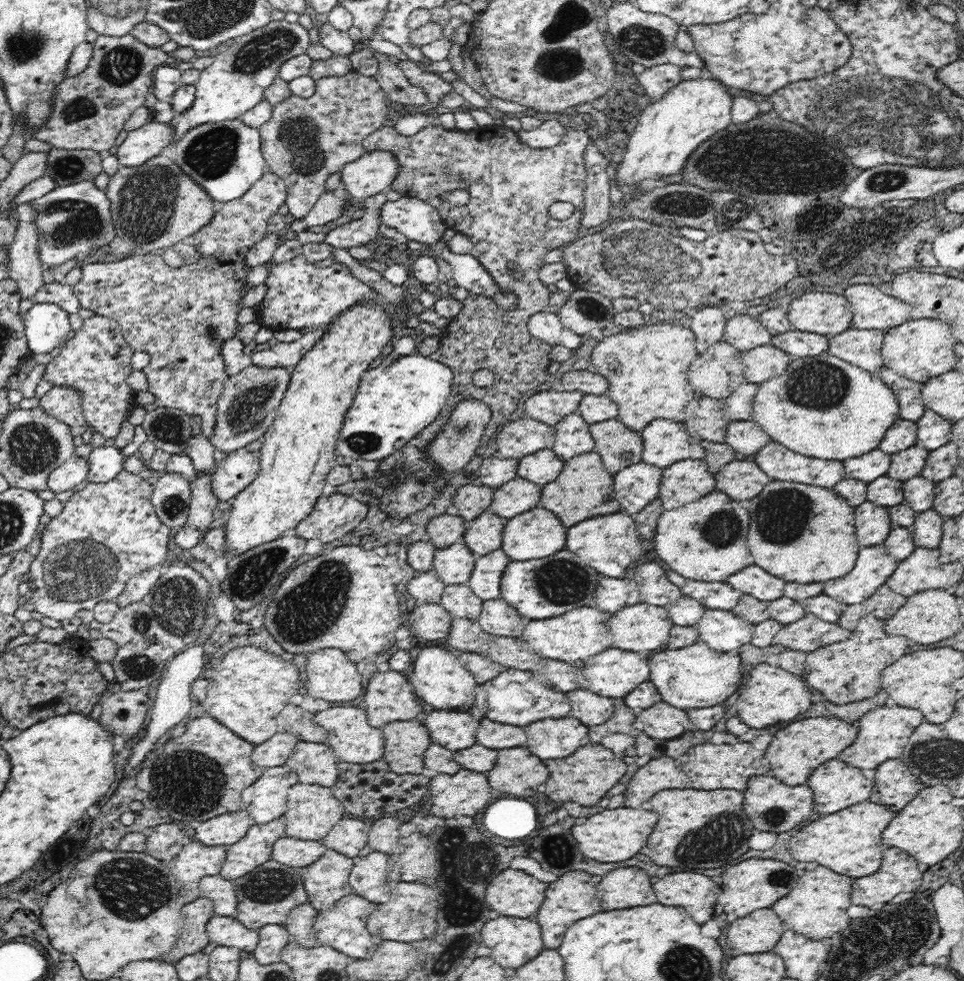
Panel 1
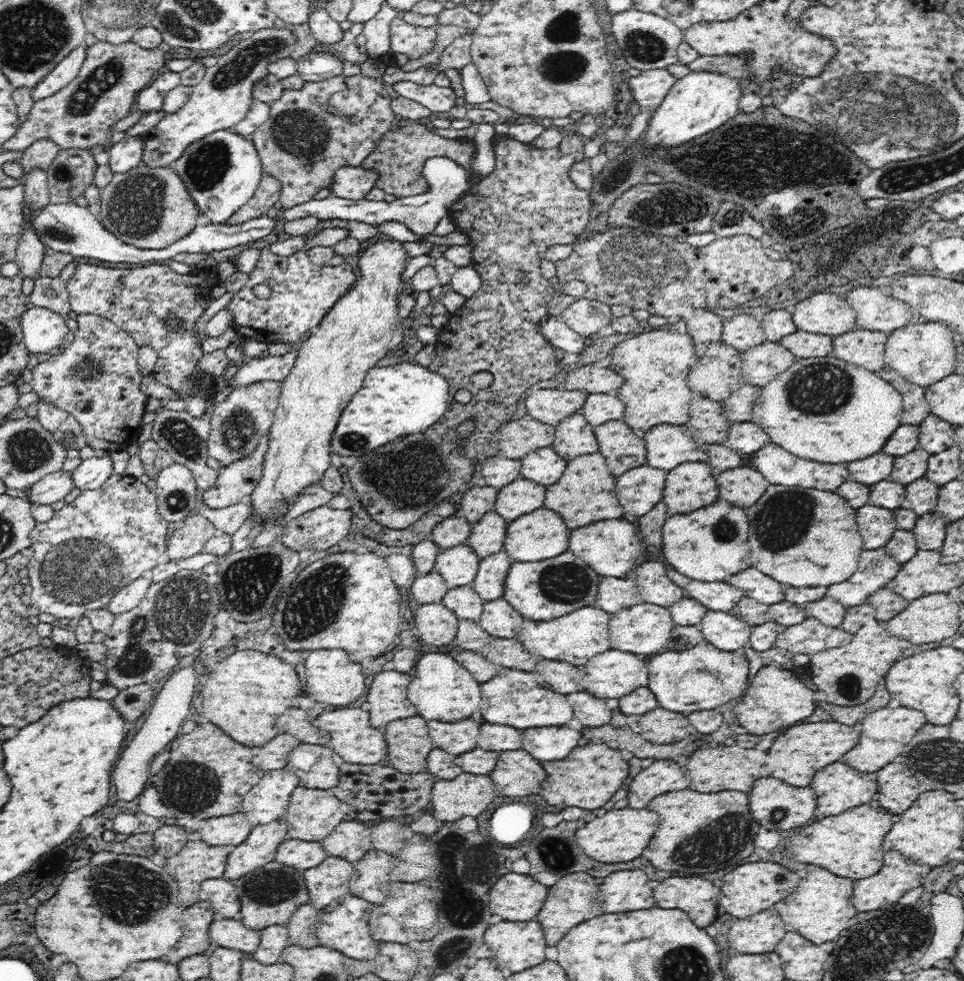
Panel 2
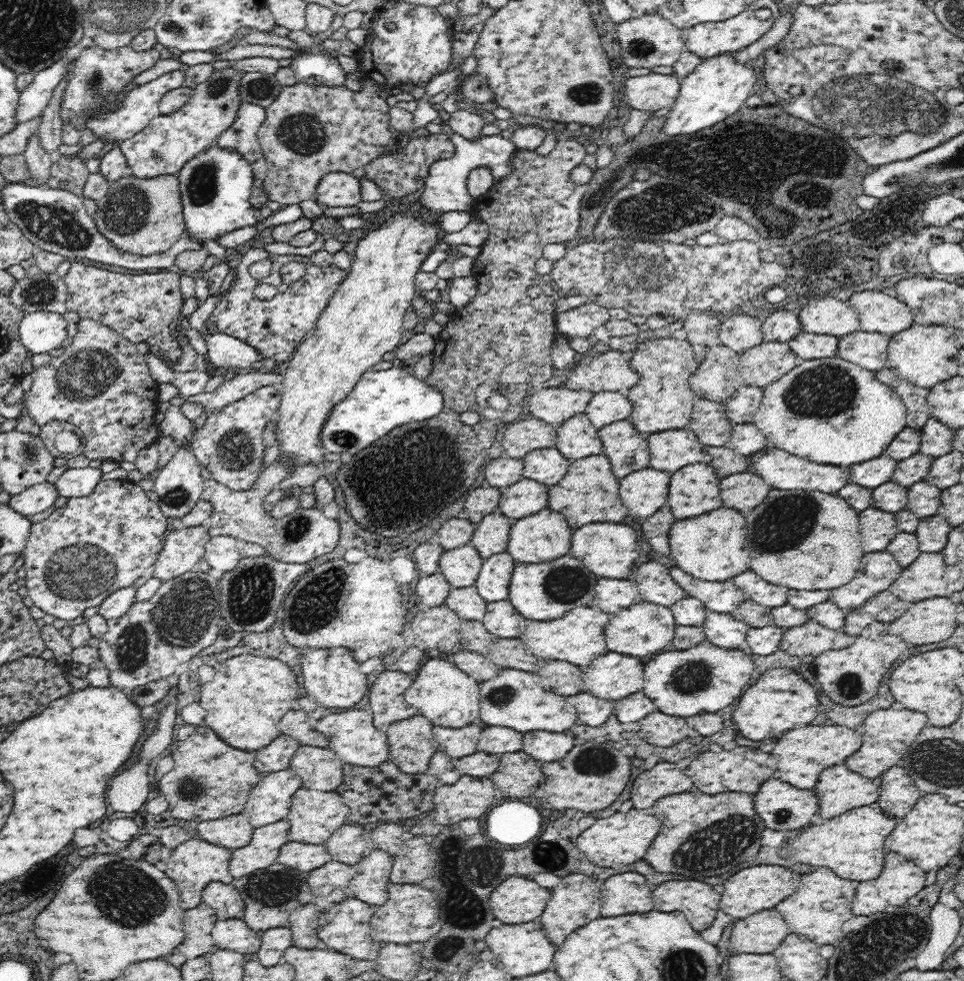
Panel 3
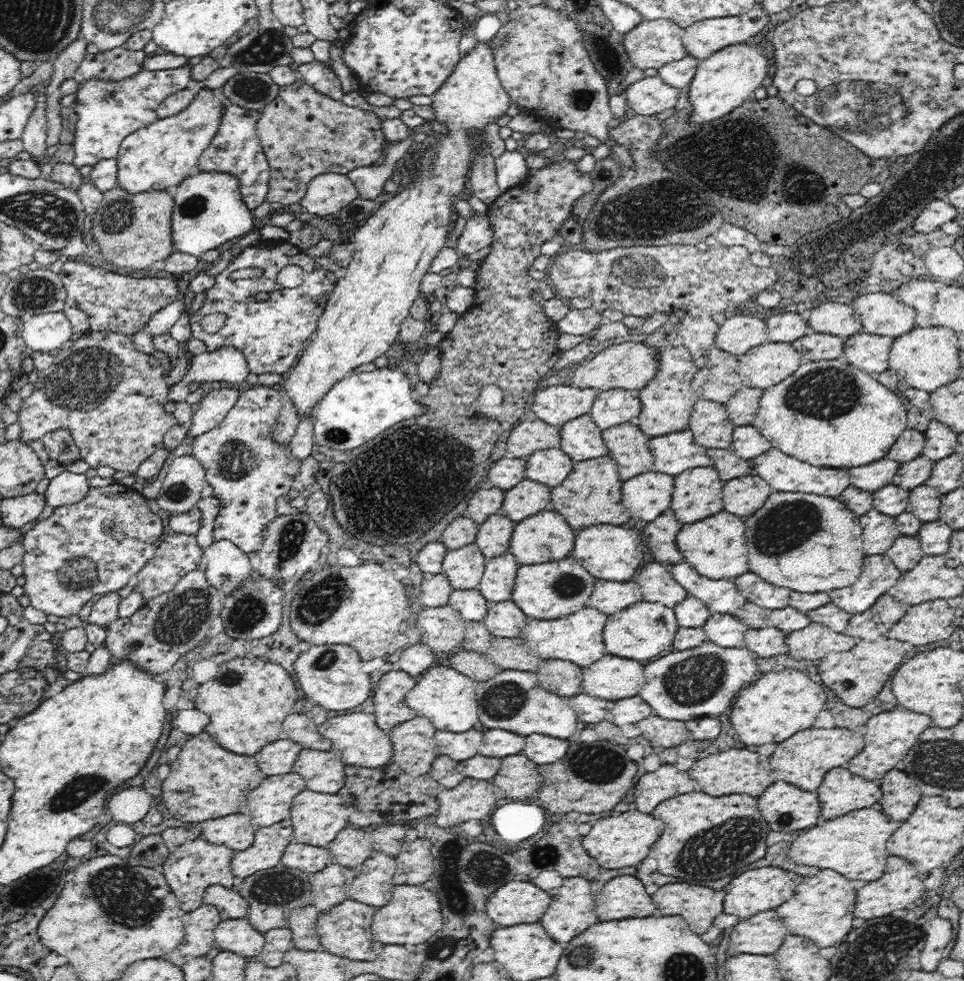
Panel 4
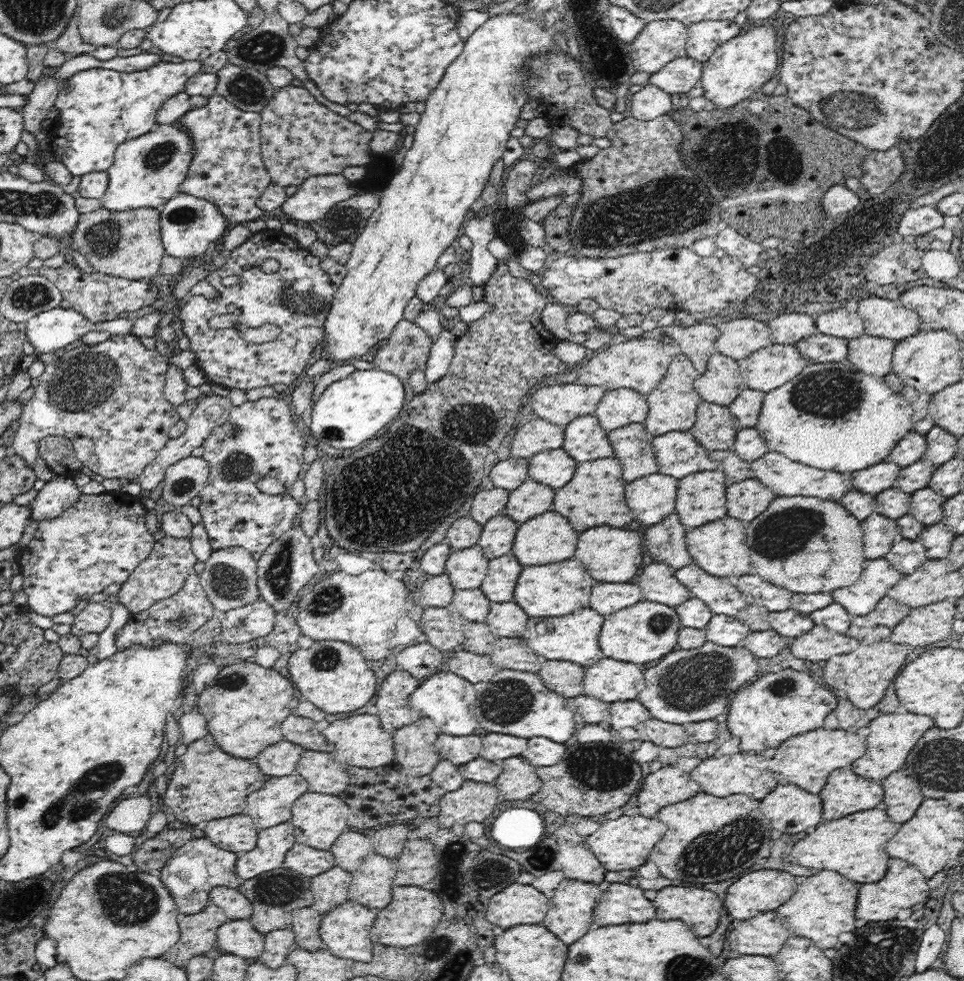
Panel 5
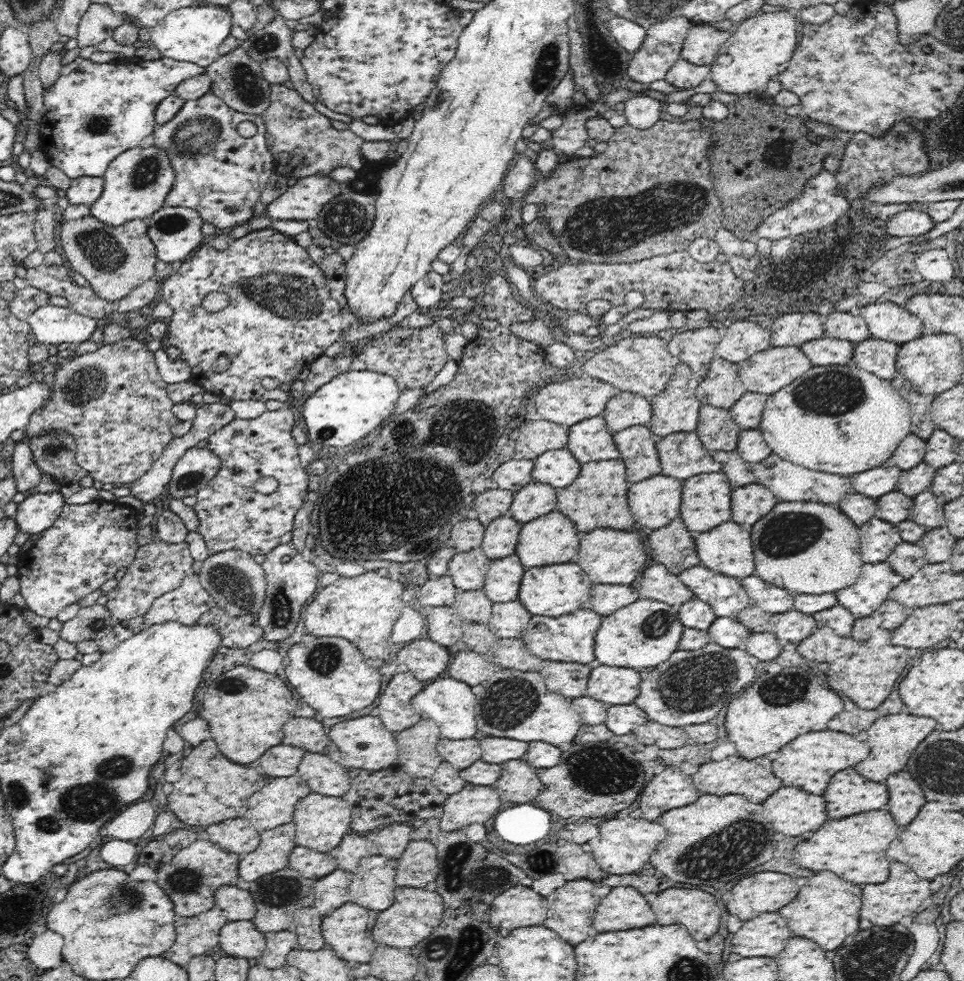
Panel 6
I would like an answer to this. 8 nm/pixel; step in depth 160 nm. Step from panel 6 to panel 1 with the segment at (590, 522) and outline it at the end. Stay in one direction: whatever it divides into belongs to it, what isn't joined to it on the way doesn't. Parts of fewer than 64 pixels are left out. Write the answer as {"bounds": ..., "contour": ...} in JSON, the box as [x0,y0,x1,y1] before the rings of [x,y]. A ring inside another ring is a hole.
{"bounds":[540,451,620,526],"contour":[[[596,451],[573,456],[565,461],[563,468],[554,482],[542,486],[540,506],[558,514],[564,526],[574,526],[586,518],[614,514],[620,510],[620,504],[616,502],[612,490],[612,476],[606,472],[603,460]]]}

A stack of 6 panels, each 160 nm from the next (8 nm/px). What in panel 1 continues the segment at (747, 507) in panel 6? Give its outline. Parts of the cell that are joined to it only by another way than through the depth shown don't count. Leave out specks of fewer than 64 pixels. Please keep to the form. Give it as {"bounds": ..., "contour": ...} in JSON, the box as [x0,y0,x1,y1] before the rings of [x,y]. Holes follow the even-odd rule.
{"bounds":[716,460,771,500],"contour":[[[734,460],[725,464],[716,476],[716,490],[732,500],[750,500],[758,496],[771,481],[755,462]]]}

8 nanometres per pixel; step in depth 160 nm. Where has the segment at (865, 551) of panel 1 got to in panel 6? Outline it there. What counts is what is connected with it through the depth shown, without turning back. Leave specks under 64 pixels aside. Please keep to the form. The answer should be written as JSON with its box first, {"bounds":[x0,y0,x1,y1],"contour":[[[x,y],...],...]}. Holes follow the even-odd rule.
{"bounds":[835,562,903,618],"contour":[[[887,562],[863,563],[856,584],[835,592],[838,604],[844,605],[855,618],[870,616],[889,598],[889,592],[903,581]]]}

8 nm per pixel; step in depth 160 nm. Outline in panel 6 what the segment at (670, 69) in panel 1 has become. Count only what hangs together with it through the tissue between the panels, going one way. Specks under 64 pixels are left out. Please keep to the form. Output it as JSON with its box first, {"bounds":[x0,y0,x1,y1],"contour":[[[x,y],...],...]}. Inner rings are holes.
{"bounds":[622,95,666,130],"contour":[[[640,95],[622,103],[622,113],[626,117],[626,124],[638,130],[646,130],[655,125],[659,121],[660,112],[666,105],[666,103],[660,103],[650,97]]]}

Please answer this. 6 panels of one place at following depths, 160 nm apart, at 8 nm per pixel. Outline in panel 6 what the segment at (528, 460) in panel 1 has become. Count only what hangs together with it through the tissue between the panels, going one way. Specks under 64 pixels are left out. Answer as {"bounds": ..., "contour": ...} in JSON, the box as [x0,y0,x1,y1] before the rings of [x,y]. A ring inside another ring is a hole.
{"bounds":[533,448,582,490],"contour":[[[567,448],[543,452],[533,462],[533,480],[557,490],[570,486],[578,478],[582,466]]]}

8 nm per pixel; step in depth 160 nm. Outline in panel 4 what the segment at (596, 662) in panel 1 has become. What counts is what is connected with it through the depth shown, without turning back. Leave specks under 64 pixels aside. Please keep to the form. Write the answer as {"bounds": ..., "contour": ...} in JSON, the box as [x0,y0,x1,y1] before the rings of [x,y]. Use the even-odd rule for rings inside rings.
{"bounds":[583,654,645,702],"contour":[[[606,654],[583,669],[583,693],[611,702],[637,696],[645,684],[643,667],[637,660]]]}

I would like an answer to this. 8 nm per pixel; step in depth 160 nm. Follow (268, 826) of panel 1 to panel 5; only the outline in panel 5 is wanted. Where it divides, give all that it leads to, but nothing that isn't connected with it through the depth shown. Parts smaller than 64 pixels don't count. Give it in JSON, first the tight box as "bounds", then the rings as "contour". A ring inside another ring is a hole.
{"bounds":[235,821,295,880],"contour":[[[292,821],[274,825],[274,828],[259,830],[257,845],[250,851],[237,855],[235,871],[240,879],[250,880],[271,870],[284,866],[286,853],[295,846],[294,825]]]}

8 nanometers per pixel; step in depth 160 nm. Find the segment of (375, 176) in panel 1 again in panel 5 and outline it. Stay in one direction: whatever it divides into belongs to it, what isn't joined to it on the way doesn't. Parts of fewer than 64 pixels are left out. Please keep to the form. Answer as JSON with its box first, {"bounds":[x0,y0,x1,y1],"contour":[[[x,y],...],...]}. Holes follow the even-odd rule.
{"bounds":[280,175,359,225],"contour":[[[318,175],[306,177],[296,192],[286,197],[280,206],[284,215],[295,219],[299,224],[308,225],[311,222],[321,222],[326,212],[352,196],[359,193],[344,175]]]}

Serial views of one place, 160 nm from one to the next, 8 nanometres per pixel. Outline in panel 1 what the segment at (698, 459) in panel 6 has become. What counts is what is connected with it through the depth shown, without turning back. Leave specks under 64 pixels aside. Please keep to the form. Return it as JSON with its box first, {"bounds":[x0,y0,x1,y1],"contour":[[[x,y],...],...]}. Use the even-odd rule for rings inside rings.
{"bounds":[641,420,704,469],"contour":[[[653,420],[641,430],[642,460],[662,469],[675,462],[704,458],[704,448],[696,444],[695,436],[687,432],[683,423]]]}

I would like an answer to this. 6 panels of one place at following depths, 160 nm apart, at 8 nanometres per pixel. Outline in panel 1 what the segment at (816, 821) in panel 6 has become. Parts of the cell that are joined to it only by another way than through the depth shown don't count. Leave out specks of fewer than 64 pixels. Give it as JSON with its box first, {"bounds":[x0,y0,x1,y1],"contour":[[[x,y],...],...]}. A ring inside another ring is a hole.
{"bounds":[744,776,814,835],"contour":[[[754,776],[748,782],[744,796],[744,810],[750,816],[754,828],[773,832],[776,835],[791,831],[798,824],[803,825],[804,820],[812,816],[812,806],[814,806],[812,790],[808,786],[786,786],[776,778],[768,778],[768,776]]]}

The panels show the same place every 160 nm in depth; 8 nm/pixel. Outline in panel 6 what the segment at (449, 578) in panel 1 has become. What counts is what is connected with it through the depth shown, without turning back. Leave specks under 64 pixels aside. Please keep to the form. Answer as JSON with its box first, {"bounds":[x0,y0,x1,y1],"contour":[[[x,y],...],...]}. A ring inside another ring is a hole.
{"bounds":[447,548,490,590],"contour":[[[481,548],[456,553],[449,562],[447,574],[452,577],[457,589],[480,590],[484,586],[490,562]]]}

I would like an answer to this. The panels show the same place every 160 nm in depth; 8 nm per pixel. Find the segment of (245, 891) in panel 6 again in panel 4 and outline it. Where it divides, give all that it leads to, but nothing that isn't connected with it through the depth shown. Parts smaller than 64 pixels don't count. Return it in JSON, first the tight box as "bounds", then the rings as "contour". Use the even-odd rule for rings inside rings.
{"bounds":[203,885,249,920],"contour":[[[220,885],[209,886],[203,894],[203,904],[215,906],[221,920],[247,918],[249,904],[246,898],[234,892],[231,888]]]}

